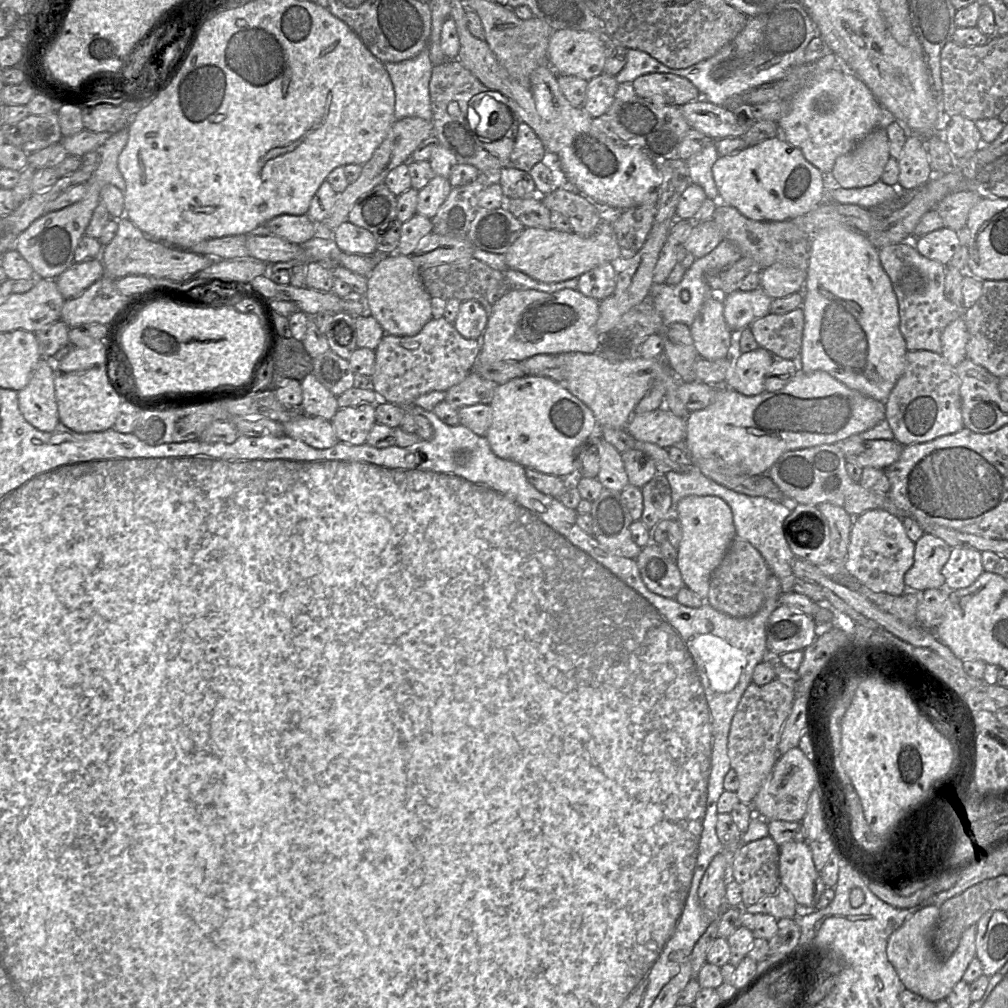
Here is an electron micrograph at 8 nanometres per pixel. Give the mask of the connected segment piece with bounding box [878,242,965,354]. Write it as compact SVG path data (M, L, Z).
M900 242L879 249L881 265L889 276L899 307L899 329L908 351L941 353L941 335L954 320L963 316L964 308L945 297L946 266L921 255L911 244Z

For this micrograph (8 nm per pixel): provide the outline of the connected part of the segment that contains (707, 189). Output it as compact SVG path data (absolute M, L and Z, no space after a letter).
M714 142L685 161L691 183L702 187L707 198L719 201L719 192L712 175L712 166L718 157Z

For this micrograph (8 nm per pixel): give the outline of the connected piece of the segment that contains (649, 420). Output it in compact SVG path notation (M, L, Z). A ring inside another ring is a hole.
M666 407L633 414L626 431L637 441L650 442L662 448L680 444L686 435L686 418L673 414Z

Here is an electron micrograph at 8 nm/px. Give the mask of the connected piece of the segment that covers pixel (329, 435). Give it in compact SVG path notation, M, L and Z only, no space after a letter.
M301 411L283 424L284 435L301 440L316 449L327 449L339 442L331 421L308 416Z

